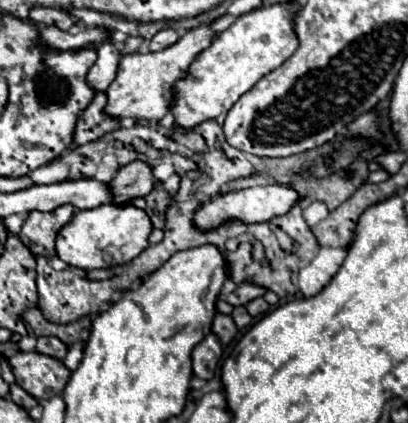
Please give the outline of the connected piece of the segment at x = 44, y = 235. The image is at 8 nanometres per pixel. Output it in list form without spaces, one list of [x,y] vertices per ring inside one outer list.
[[[65,204],[63,208],[55,208],[55,212],[31,212],[27,222],[21,228],[21,240],[29,246],[35,256],[53,256],[55,254],[55,238],[59,230],[71,222],[75,208]]]

